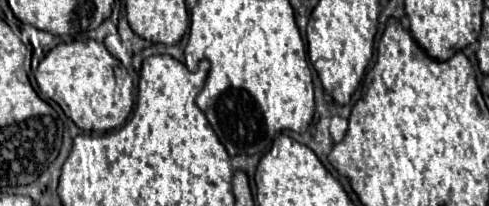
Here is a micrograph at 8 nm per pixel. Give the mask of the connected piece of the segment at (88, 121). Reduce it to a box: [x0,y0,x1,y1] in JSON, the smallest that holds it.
[36,39,134,131]

